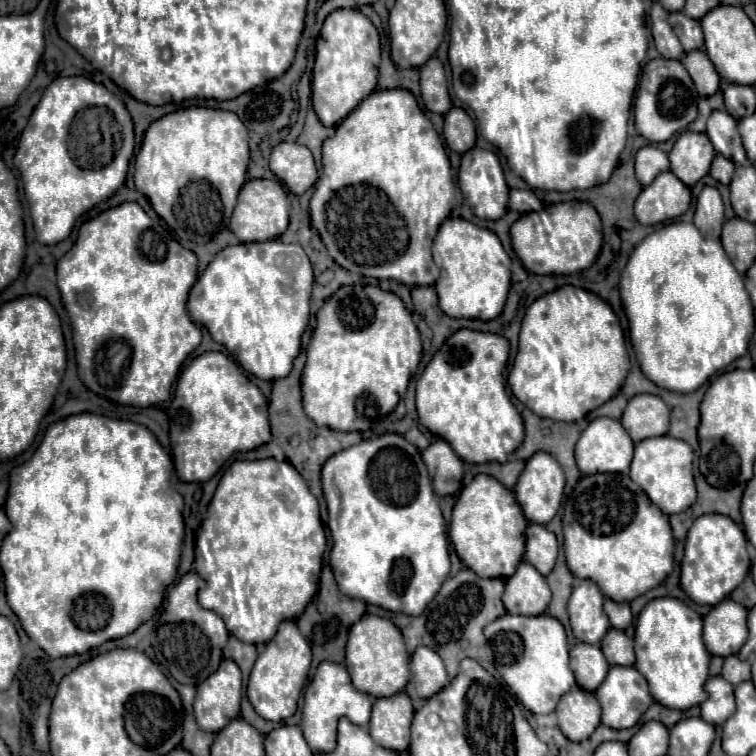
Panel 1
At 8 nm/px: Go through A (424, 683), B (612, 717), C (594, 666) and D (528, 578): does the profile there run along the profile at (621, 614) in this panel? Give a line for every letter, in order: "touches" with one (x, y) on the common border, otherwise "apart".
A: apart
B: apart
C: apart
D: apart

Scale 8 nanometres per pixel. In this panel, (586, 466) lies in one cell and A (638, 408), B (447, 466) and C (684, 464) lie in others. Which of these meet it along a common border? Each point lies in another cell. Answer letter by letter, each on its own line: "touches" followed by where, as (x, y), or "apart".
A: touches (626, 431)
B: apart
C: touches (632, 459)

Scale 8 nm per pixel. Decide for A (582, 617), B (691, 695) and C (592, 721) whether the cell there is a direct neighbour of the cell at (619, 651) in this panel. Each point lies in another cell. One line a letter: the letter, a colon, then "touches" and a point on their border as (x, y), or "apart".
A: touches (604, 635)
B: touches (633, 651)
C: apart

